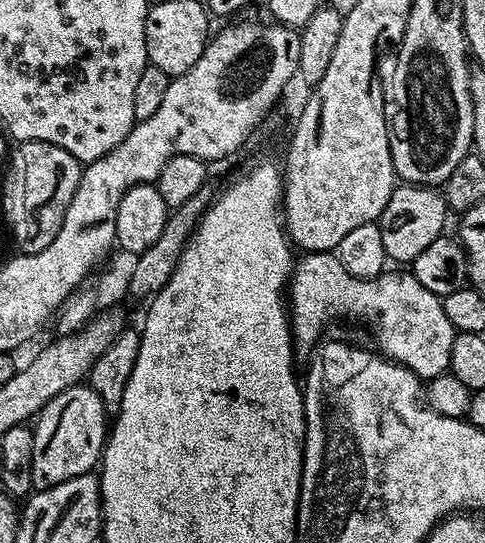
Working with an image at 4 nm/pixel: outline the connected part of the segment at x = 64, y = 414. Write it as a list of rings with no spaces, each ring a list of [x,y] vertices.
[[[88,384],[68,386],[36,415],[31,456],[33,490],[46,490],[63,480],[90,473],[100,463],[107,441],[107,411],[103,400]]]

